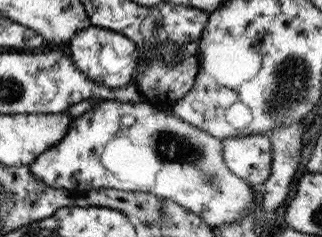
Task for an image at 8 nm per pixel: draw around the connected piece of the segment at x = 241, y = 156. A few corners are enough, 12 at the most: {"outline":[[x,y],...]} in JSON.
{"outline":[[267,135],[220,139],[224,163],[251,188],[271,172]]}

